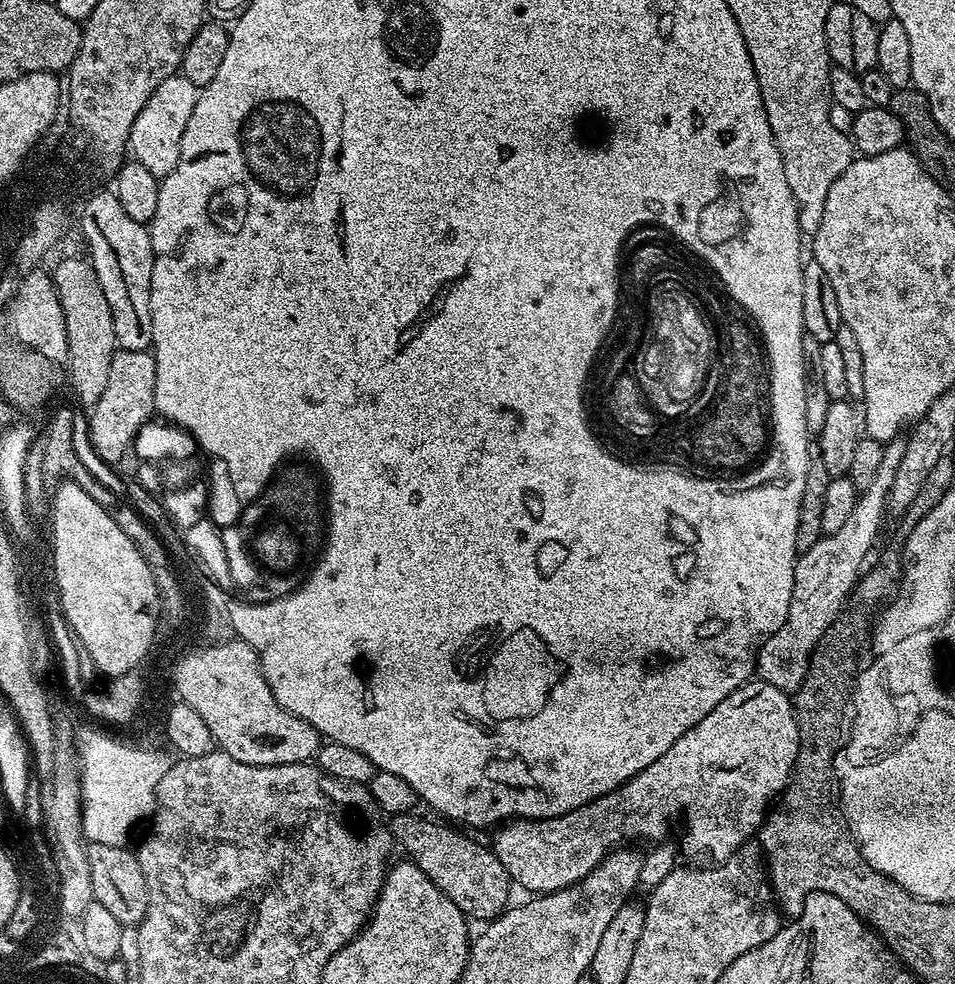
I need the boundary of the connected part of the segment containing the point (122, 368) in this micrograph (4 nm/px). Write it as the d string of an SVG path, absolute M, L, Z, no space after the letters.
M120 348L110 362L110 374L106 378L106 390L102 390L102 398L91 405L89 436L93 448L113 466L119 465L124 455L129 455L133 440L143 424L153 419L156 412L154 402L154 382L156 381L156 360L151 351L139 352Z

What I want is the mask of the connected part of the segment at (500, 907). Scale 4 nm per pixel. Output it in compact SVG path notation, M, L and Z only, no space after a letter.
M404 813L393 817L390 822L391 835L397 845L404 848L404 854L426 874L430 882L434 882L434 886L438 886L438 890L442 890L442 894L446 894L446 898L450 898L450 902L454 902L454 906L458 906L458 910L464 912L465 917L479 922L495 920L509 907L510 881L491 847L487 843L479 844L474 837L467 836L472 834L447 823L414 817Z

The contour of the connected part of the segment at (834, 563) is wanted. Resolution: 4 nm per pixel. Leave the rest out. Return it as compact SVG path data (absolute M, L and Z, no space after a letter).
M903 439L887 441L874 480L857 495L854 514L850 514L846 526L842 526L835 534L821 536L814 546L810 546L810 550L799 553L786 622L782 622L780 629L760 647L760 653L756 655L755 675L770 682L770 686L778 686L778 690L789 694L795 694L802 686L812 661L812 652L835 622L835 616L842 611L850 586L865 571L864 559L875 546L880 523L888 512L890 486L894 486L894 474L902 463L902 454L906 454Z

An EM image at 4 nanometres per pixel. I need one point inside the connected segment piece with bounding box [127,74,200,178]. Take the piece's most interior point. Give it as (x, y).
(155, 139)

